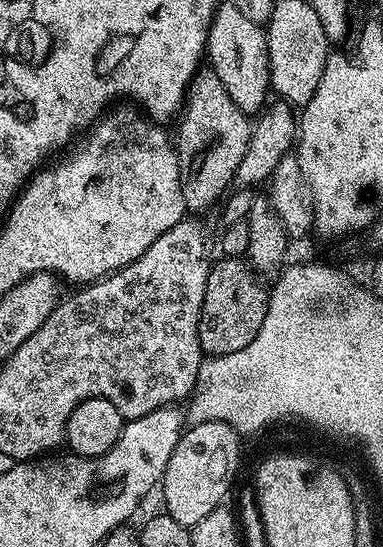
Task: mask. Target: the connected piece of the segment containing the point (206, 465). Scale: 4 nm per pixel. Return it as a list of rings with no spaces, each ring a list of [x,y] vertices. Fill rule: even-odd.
[[[210,421],[184,428],[177,447],[173,447],[173,455],[169,455],[169,467],[163,472],[161,490],[166,516],[194,527],[209,511],[228,500],[227,492],[239,473],[239,456],[243,453],[239,441],[241,434],[229,423]]]

